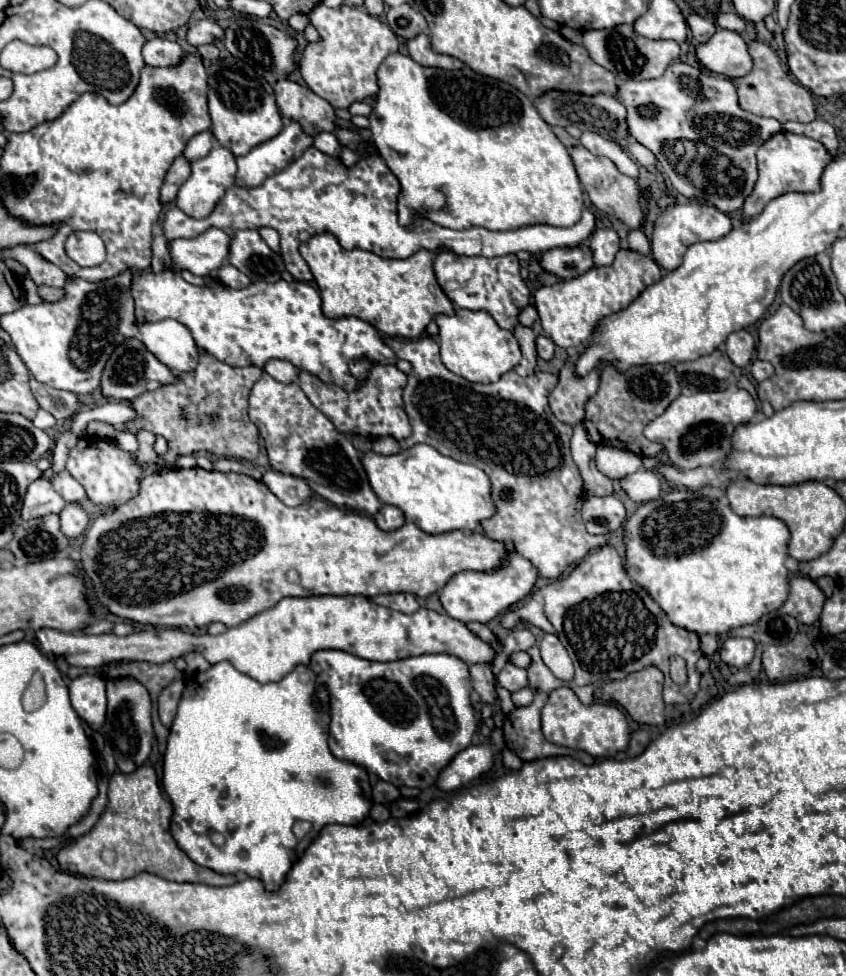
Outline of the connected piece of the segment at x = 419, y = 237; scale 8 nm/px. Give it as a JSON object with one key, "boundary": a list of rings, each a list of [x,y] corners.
{"boundary":[[[310,146],[304,154],[290,162],[284,170],[270,176],[258,188],[238,188],[232,186],[226,190],[222,200],[216,204],[214,212],[208,218],[194,220],[188,218],[180,208],[172,206],[166,212],[162,222],[162,232],[168,242],[176,238],[196,238],[208,228],[222,228],[222,230],[244,230],[244,228],[260,228],[270,226],[280,234],[280,254],[284,258],[286,270],[302,282],[312,280],[312,272],[302,272],[302,256],[298,252],[300,242],[312,238],[314,234],[330,232],[338,238],[338,242],[346,248],[362,248],[374,252],[382,258],[410,258],[418,250],[428,250],[434,256],[440,252],[454,252],[464,256],[506,256],[516,254],[520,250],[528,250],[532,254],[544,252],[556,246],[578,246],[586,242],[592,232],[596,218],[594,214],[584,208],[580,222],[570,228],[558,228],[550,224],[532,224],[518,230],[508,232],[490,232],[486,228],[466,228],[466,230],[452,230],[444,226],[436,226],[422,218],[416,224],[416,230],[406,230],[398,224],[396,216],[396,200],[398,200],[400,184],[398,178],[390,172],[384,164],[380,154],[372,154],[360,160],[354,168],[346,170],[338,158],[322,154],[318,148]]]}

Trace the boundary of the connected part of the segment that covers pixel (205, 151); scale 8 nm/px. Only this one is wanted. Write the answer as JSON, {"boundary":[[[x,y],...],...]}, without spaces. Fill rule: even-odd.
{"boundary":[[[204,130],[204,132],[196,134],[196,136],[188,142],[188,146],[186,146],[186,150],[184,150],[184,156],[186,156],[190,162],[194,162],[196,158],[208,156],[210,150],[212,150],[212,146],[214,146],[214,140],[212,140],[212,138],[214,138],[214,136],[212,136],[212,130]]]}

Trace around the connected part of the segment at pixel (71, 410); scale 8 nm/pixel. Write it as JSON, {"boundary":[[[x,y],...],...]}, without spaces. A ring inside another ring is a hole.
{"boundary":[[[30,378],[30,388],[32,388],[34,398],[38,400],[40,408],[54,414],[54,418],[58,422],[68,420],[72,414],[76,414],[84,406],[74,392],[50,388],[48,384],[42,384],[42,382],[34,380],[34,378]]]}

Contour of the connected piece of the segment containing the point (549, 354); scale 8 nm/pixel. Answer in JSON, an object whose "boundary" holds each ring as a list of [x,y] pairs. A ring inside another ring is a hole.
{"boundary":[[[538,336],[538,338],[536,338],[536,350],[538,350],[538,356],[540,356],[542,360],[550,362],[550,360],[554,358],[556,346],[554,346],[554,342],[552,342],[548,336]]]}

